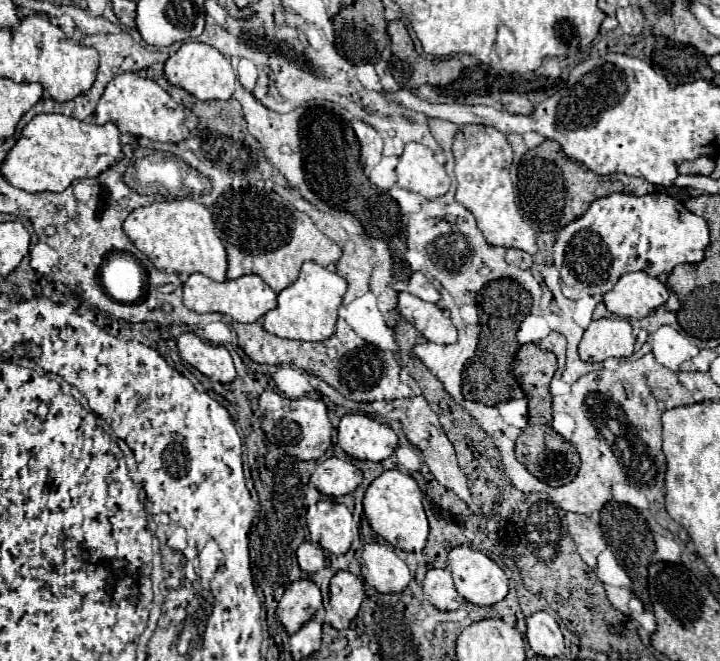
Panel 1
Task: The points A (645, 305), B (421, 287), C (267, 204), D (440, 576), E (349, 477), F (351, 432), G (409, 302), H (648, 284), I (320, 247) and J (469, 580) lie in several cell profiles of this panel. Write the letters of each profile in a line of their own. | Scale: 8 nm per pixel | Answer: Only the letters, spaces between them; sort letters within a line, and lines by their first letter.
A H
B
C I
D
E
F
G
J

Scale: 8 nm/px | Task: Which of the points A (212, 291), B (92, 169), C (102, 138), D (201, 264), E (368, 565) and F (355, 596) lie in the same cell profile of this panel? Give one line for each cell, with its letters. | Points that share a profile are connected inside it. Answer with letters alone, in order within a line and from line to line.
A
B C
D
E
F

